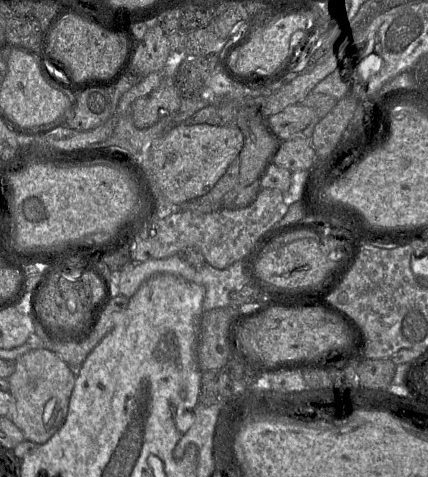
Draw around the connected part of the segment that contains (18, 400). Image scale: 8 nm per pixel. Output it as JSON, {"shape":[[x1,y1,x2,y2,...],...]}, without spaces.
{"shape":[[34,349,15,360,15,371,7,380,8,391,13,396,11,421,22,431,26,440,46,443,66,420,76,371,54,352]]}

